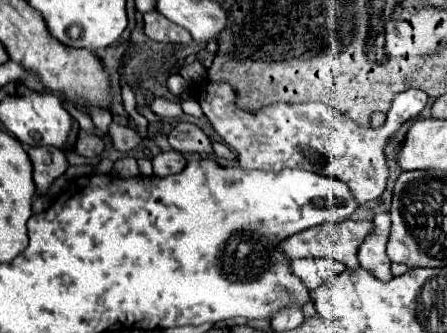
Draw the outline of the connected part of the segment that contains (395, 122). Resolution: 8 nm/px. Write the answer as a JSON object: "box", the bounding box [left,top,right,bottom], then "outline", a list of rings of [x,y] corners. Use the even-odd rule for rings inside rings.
{"box":[188,81,428,203],"outline":[[[198,81],[196,85],[190,85],[188,91],[192,93],[192,97],[198,99],[204,115],[210,119],[212,127],[224,139],[224,143],[230,145],[238,153],[240,165],[244,169],[282,171],[286,167],[298,167],[298,169],[314,171],[314,173],[326,173],[326,175],[332,175],[332,177],[344,181],[360,203],[378,199],[384,193],[386,181],[388,181],[388,165],[386,165],[384,147],[406,121],[410,121],[422,113],[422,109],[426,107],[426,101],[428,101],[428,95],[420,89],[408,89],[408,91],[398,93],[392,101],[392,107],[388,109],[386,123],[382,127],[374,129],[374,127],[356,125],[352,119],[342,115],[338,109],[324,105],[324,103],[292,103],[292,105],[290,103],[274,103],[274,105],[266,105],[258,111],[246,111],[246,109],[238,107],[236,91],[228,83]]]}

